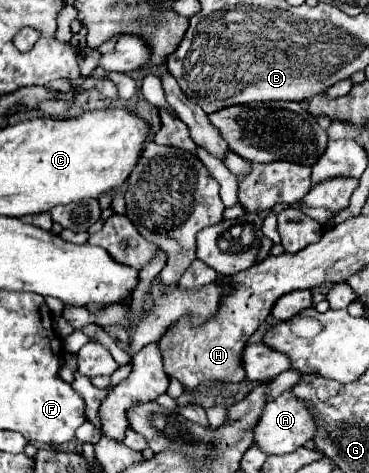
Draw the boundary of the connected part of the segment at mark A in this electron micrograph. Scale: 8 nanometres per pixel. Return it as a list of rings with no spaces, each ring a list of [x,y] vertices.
[[[286,390],[280,398],[266,404],[266,408],[254,428],[254,442],[252,444],[268,456],[270,454],[286,454],[286,452],[294,452],[296,448],[300,448],[308,440],[312,440],[314,432],[316,432],[316,422],[312,418],[312,410],[302,400],[292,396],[290,390]]]

